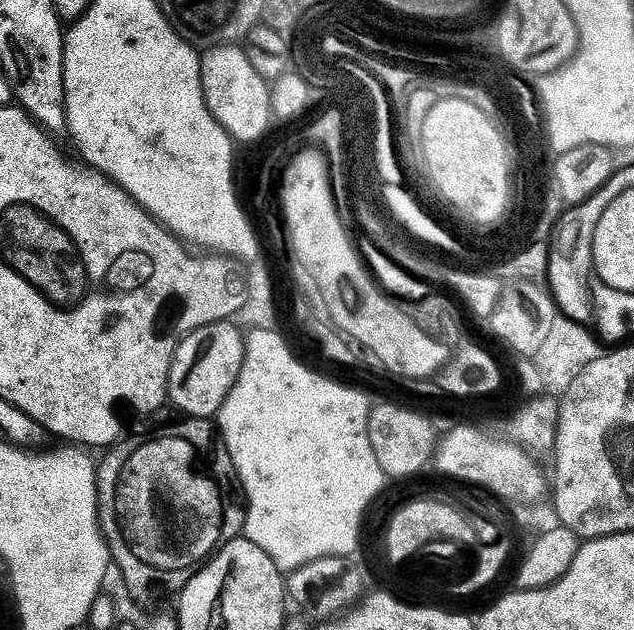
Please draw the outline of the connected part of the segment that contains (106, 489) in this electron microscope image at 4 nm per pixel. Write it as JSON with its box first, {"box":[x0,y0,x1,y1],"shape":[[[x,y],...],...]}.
{"box":[96,437,166,605],"shape":[[[129,437],[116,442],[110,446],[103,459],[99,459],[96,466],[96,489],[98,491],[98,517],[100,529],[103,531],[103,536],[107,540],[107,548],[109,549],[112,557],[112,562],[119,567],[126,583],[126,592],[129,594],[130,599],[139,605],[145,605],[153,599],[153,587],[159,583],[166,581],[166,574],[160,572],[143,563],[137,555],[133,554],[133,549],[129,547],[128,541],[124,537],[123,529],[120,527],[118,517],[116,515],[116,489],[120,483],[122,471],[125,469],[125,464],[129,463],[133,453],[138,449],[136,441],[129,439]]]}

